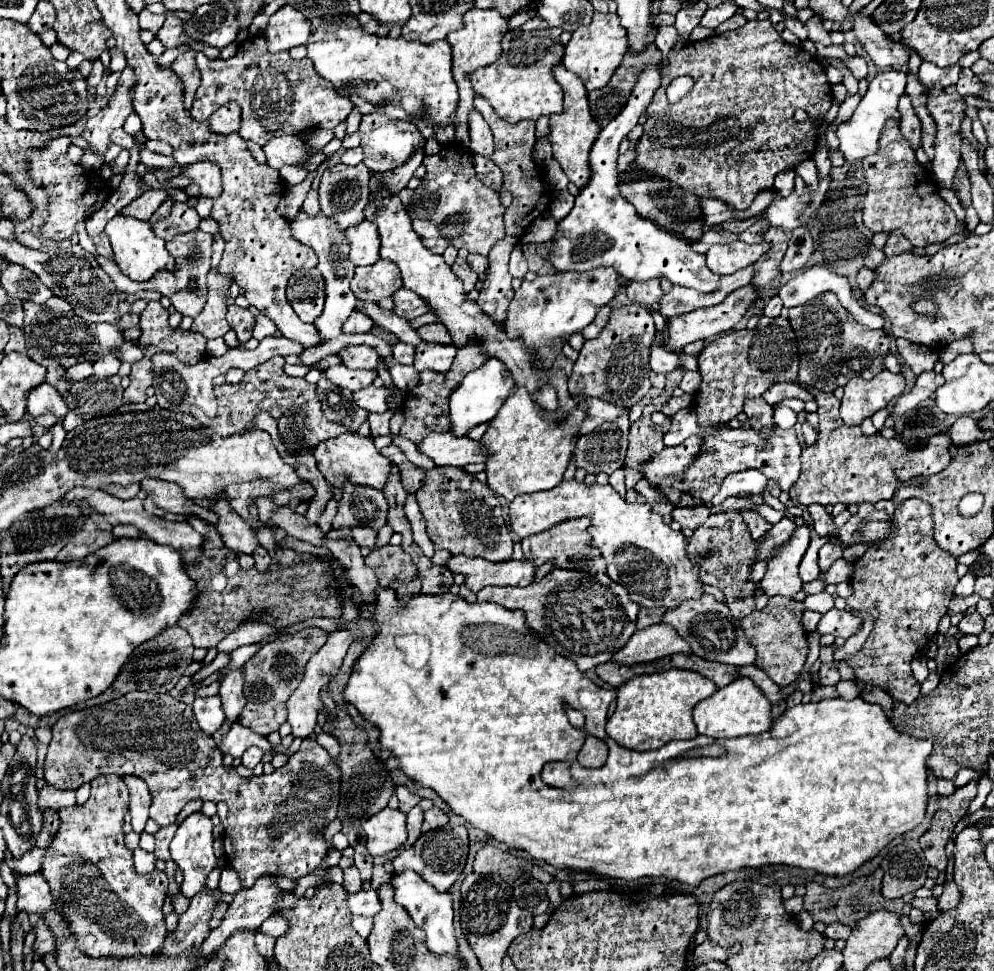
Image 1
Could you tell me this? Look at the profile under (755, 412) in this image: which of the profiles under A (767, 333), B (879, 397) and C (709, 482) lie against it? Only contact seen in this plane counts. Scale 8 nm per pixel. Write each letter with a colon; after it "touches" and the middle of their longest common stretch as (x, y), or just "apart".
A: touches (749, 397)
B: apart
C: touches (763, 427)

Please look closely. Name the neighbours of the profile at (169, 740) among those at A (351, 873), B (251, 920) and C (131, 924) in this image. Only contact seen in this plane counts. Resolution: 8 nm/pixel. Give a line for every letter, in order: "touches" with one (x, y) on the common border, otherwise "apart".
A: apart
B: touches (258, 878)
C: touches (106, 773)

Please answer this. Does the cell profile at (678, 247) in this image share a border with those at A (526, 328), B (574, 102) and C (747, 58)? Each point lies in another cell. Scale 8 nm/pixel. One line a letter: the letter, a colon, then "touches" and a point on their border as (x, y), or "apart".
A: touches (594, 268)
B: touches (588, 158)
C: touches (655, 89)

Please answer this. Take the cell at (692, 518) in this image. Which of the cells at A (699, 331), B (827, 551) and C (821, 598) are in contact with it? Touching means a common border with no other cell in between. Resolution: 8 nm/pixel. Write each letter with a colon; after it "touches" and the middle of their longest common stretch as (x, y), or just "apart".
A: apart
B: apart
C: apart

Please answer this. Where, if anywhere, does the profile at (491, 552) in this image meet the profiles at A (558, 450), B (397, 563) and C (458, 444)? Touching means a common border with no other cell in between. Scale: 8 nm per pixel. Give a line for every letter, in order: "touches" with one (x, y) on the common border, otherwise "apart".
A: touches (492, 490)
B: apart
C: touches (450, 465)

